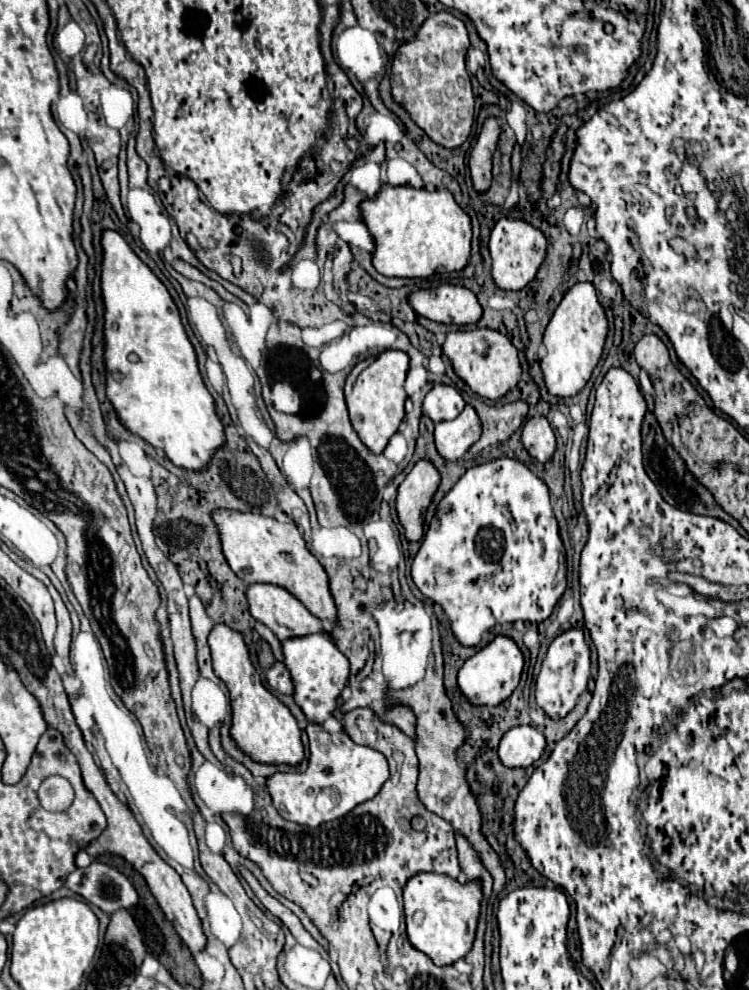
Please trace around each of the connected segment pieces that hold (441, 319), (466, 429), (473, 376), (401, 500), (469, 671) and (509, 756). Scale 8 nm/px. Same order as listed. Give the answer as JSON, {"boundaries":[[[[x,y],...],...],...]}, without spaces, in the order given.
{"boundaries":[[[[439,285],[437,289],[415,291],[411,293],[411,307],[421,317],[447,325],[473,325],[483,315],[477,297],[469,289],[455,285]]],[[[467,405],[455,419],[435,425],[435,445],[443,459],[457,461],[481,437],[481,423],[471,405]]],[[[471,329],[471,331],[447,333],[443,343],[443,353],[451,359],[455,373],[471,387],[471,391],[491,401],[499,401],[507,393],[511,393],[519,385],[523,375],[519,355],[511,339],[493,329]]],[[[417,461],[397,489],[397,513],[409,541],[423,537],[423,519],[441,483],[441,473],[431,461]]],[[[497,635],[489,645],[485,645],[481,651],[477,651],[473,657],[469,657],[463,663],[463,667],[459,669],[457,683],[473,705],[497,705],[503,699],[507,699],[517,687],[521,679],[523,663],[525,661],[519,645],[511,637]]],[[[533,725],[509,729],[499,743],[499,759],[507,767],[529,767],[545,749],[543,733]]]]}

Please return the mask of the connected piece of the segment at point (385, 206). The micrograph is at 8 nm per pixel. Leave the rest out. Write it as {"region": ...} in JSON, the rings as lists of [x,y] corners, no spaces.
{"region":[[[383,185],[377,199],[361,205],[363,221],[375,239],[373,265],[387,277],[427,279],[435,273],[461,271],[471,257],[471,217],[457,205],[447,189],[427,191],[413,187]]]}

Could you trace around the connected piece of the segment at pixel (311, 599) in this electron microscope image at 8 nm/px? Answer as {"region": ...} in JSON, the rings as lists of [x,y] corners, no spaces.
{"region":[[[217,509],[213,521],[219,527],[223,555],[231,569],[249,585],[269,583],[287,589],[321,621],[329,621],[333,627],[339,625],[337,605],[329,589],[329,575],[319,559],[307,549],[303,535],[295,523],[279,523],[273,517],[263,517],[255,513],[235,513]]]}

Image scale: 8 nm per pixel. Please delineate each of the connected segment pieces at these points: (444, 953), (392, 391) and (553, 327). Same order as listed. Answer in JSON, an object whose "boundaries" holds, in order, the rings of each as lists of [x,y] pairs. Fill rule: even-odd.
{"boundaries":[[[[417,873],[405,885],[405,917],[411,945],[429,955],[437,965],[449,965],[465,957],[475,941],[475,929],[481,915],[481,881],[459,883],[449,875]]],[[[385,349],[377,355],[371,355],[363,361],[359,361],[353,371],[347,377],[347,407],[349,407],[349,417],[351,423],[357,431],[357,435],[361,437],[361,441],[373,451],[373,453],[383,453],[383,449],[387,447],[389,439],[399,431],[399,425],[405,417],[405,409],[403,403],[407,399],[405,393],[405,375],[409,369],[409,355],[403,351],[395,351],[395,349]],[[367,389],[375,395],[371,395],[371,399],[361,397],[361,393],[365,395]]],[[[583,281],[569,287],[543,335],[543,345],[547,347],[547,355],[541,359],[541,371],[549,393],[557,397],[571,397],[587,385],[595,365],[603,355],[607,331],[609,331],[607,313],[595,285]]]]}

